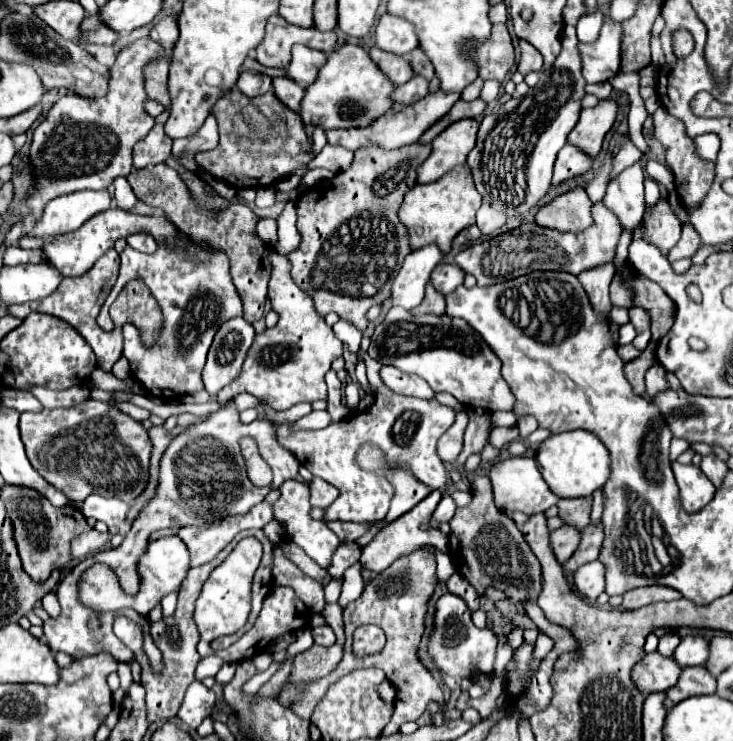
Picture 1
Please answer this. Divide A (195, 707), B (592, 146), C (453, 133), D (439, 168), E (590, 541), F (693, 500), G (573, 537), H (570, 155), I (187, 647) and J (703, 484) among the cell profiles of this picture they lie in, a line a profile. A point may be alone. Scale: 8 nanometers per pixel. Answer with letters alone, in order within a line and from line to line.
A
B
C D
E
F J
G
H
I

